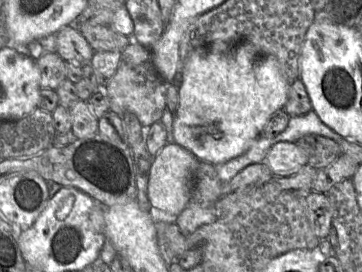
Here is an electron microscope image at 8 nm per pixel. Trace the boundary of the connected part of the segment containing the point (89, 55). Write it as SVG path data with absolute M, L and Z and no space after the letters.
M63 27L56 33L56 39L57 53L63 60L81 66L91 62L95 51L76 27Z

